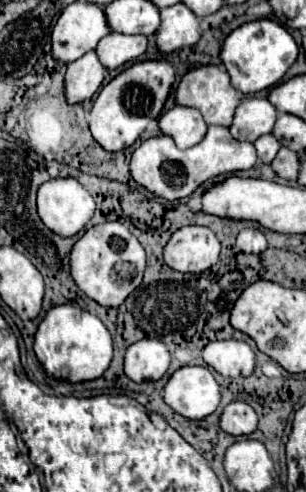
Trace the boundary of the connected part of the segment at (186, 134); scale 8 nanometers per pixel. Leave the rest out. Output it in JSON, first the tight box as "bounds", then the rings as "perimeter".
{"bounds":[159,106,207,148],"perimeter":[[[173,106],[159,118],[159,130],[171,136],[177,148],[189,148],[199,144],[207,132],[207,124],[199,110],[187,106]]]}

